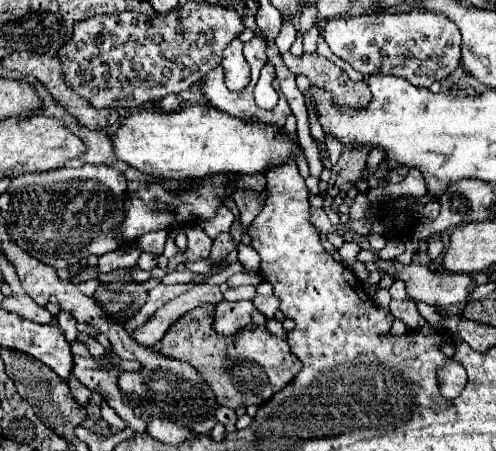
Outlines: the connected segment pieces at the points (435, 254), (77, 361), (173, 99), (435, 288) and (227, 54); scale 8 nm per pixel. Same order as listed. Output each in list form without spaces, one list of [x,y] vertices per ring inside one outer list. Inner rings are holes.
[[[432,236],[432,238],[428,240],[428,256],[430,256],[430,260],[432,260],[432,262],[438,260],[438,258],[442,256],[442,252],[444,252],[442,240],[440,240],[438,236]]]
[[[110,346],[107,351],[108,366],[104,366],[102,362],[96,362],[94,358],[82,358],[82,356],[74,356],[74,376],[92,392],[98,392],[102,396],[102,400],[124,420],[126,428],[130,428],[134,434],[142,434],[146,432],[146,422],[142,418],[138,418],[132,410],[132,406],[124,404],[124,394],[118,386],[118,376],[122,372],[132,372],[138,368],[136,362],[130,360],[122,360],[114,354],[114,350]]]
[[[168,94],[160,100],[160,108],[164,112],[176,112],[182,106],[182,96],[180,94]]]
[[[376,260],[376,266],[380,272],[390,274],[396,280],[402,280],[406,284],[406,292],[408,298],[412,298],[416,304],[428,304],[428,306],[440,306],[440,308],[448,308],[450,304],[460,304],[466,302],[468,294],[476,288],[474,280],[468,274],[446,274],[446,272],[434,272],[428,266],[422,264],[400,264],[396,260]]]
[[[238,38],[224,48],[220,66],[224,68],[224,82],[232,92],[238,92],[246,86],[248,68],[246,68],[246,58],[242,54],[242,42]]]

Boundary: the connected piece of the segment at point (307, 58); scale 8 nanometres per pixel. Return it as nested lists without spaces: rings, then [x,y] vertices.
[[[290,52],[282,54],[284,64],[292,74],[302,74],[306,76],[314,86],[326,90],[340,102],[342,106],[356,106],[364,108],[370,102],[370,90],[364,80],[354,82],[346,76],[344,70],[340,70],[336,64],[330,60],[322,58],[320,54],[302,54],[302,56],[292,56]]]

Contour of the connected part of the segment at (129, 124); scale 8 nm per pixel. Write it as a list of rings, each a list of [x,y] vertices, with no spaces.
[[[186,106],[176,114],[138,110],[136,114],[120,122],[120,128],[112,134],[112,146],[116,158],[134,166],[136,170],[154,176],[174,178],[174,180],[188,180],[188,178],[194,180],[216,174],[236,174],[236,176],[266,174],[268,170],[284,164],[288,158],[296,160],[302,154],[302,146],[296,140],[292,140],[284,128],[264,122],[240,120],[212,106]]]

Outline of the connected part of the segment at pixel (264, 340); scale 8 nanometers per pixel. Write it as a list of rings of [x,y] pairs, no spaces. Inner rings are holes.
[[[200,306],[174,322],[164,334],[158,352],[188,362],[208,382],[216,394],[216,404],[226,408],[238,406],[260,406],[274,392],[282,390],[302,368],[296,362],[290,346],[284,338],[270,334],[264,326],[240,330],[240,334],[222,336],[212,330],[212,310],[216,306]]]

